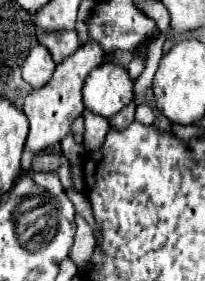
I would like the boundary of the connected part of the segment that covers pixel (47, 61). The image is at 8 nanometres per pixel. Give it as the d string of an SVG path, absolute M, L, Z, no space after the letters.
M38 43L22 65L22 77L26 83L30 83L36 89L36 87L44 87L50 81L54 69L56 69L56 63L52 55L44 45Z

